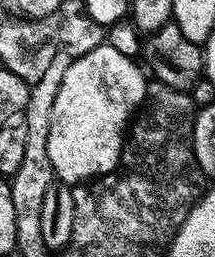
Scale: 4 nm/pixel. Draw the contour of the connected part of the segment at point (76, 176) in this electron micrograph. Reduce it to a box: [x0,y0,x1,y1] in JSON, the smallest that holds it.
[47,45,147,185]

